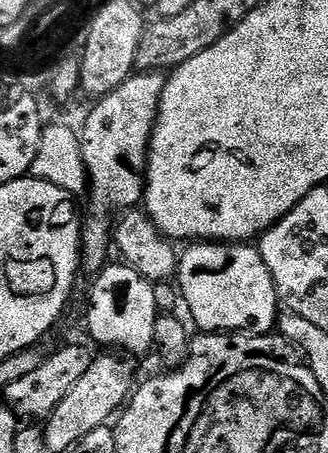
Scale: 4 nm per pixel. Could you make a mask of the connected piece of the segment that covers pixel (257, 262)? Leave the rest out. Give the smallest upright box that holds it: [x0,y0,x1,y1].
[180,243,281,333]

